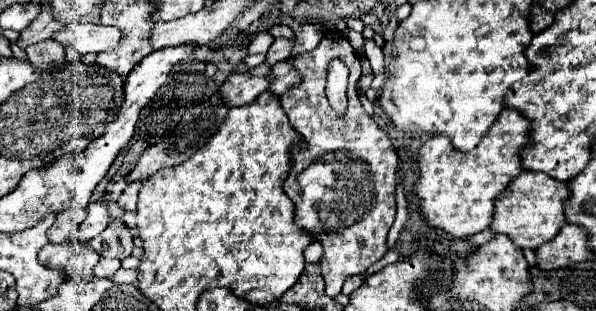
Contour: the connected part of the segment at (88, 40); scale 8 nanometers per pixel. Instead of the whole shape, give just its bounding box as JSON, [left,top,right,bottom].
[53,23,121,55]

